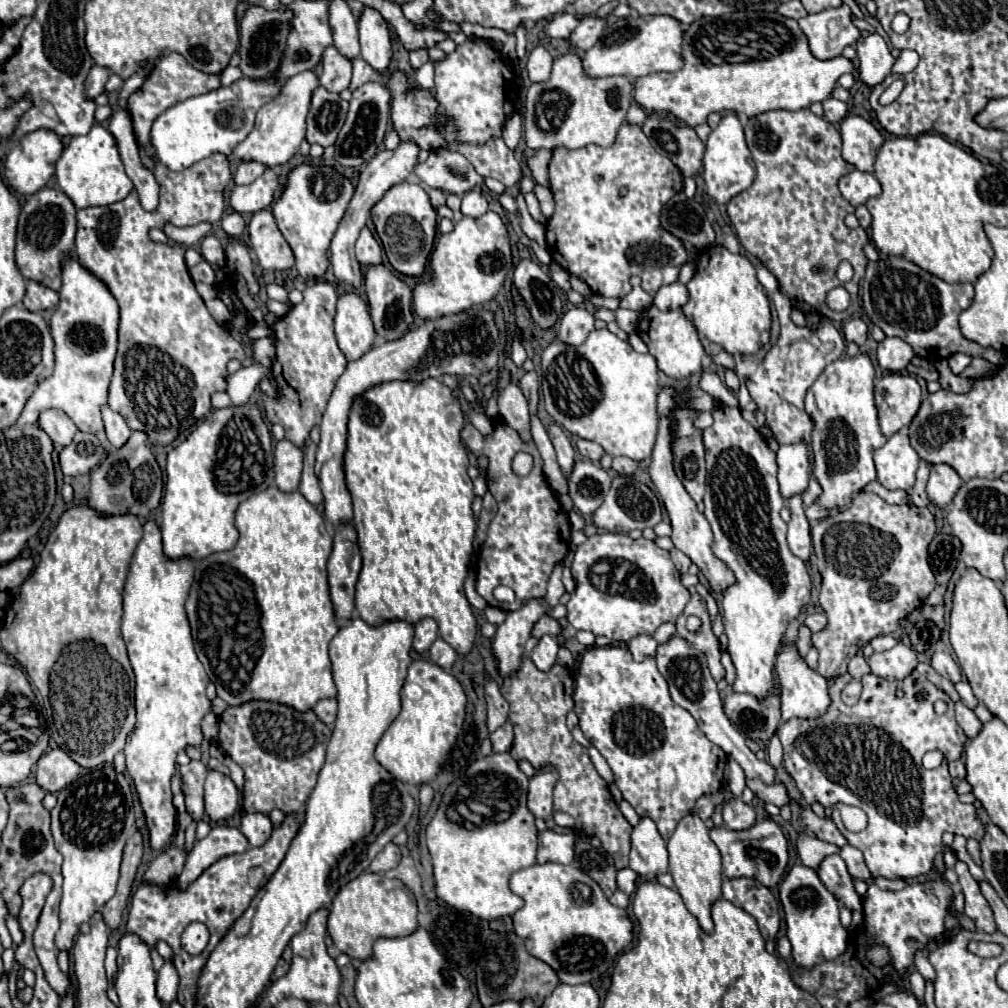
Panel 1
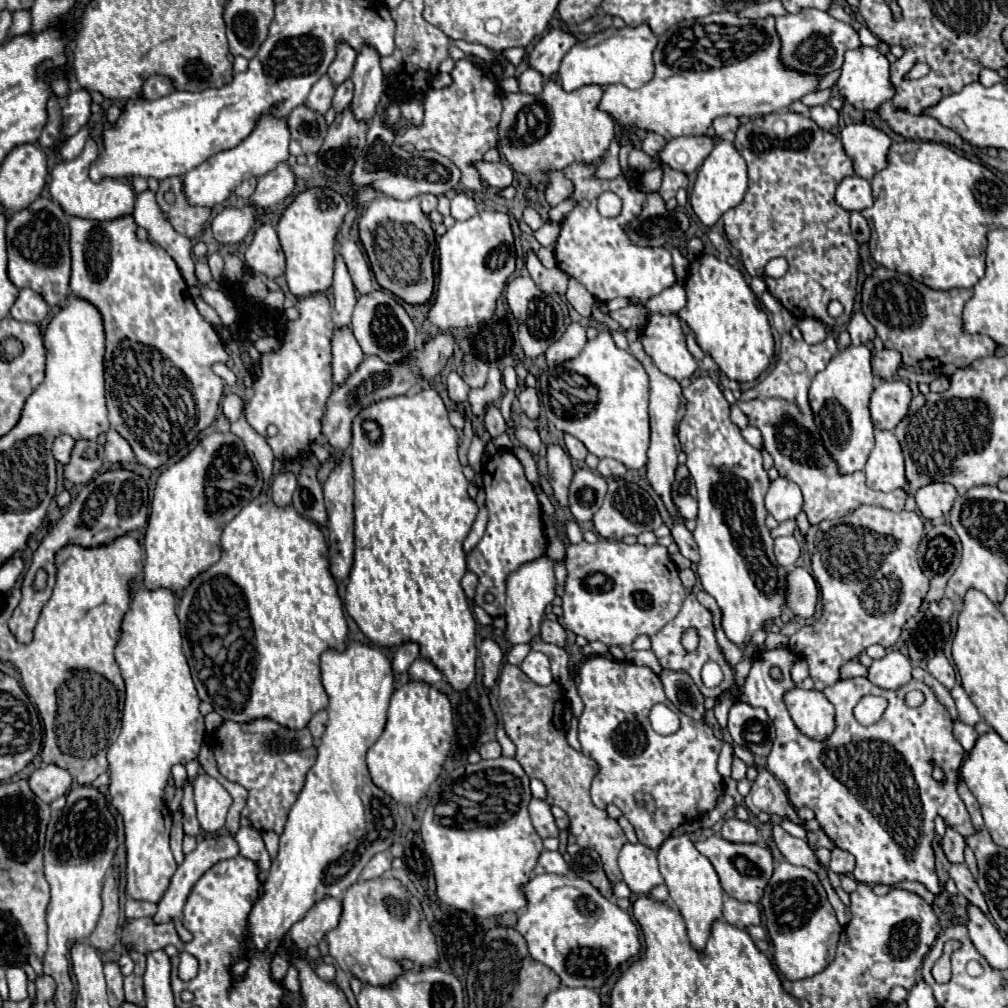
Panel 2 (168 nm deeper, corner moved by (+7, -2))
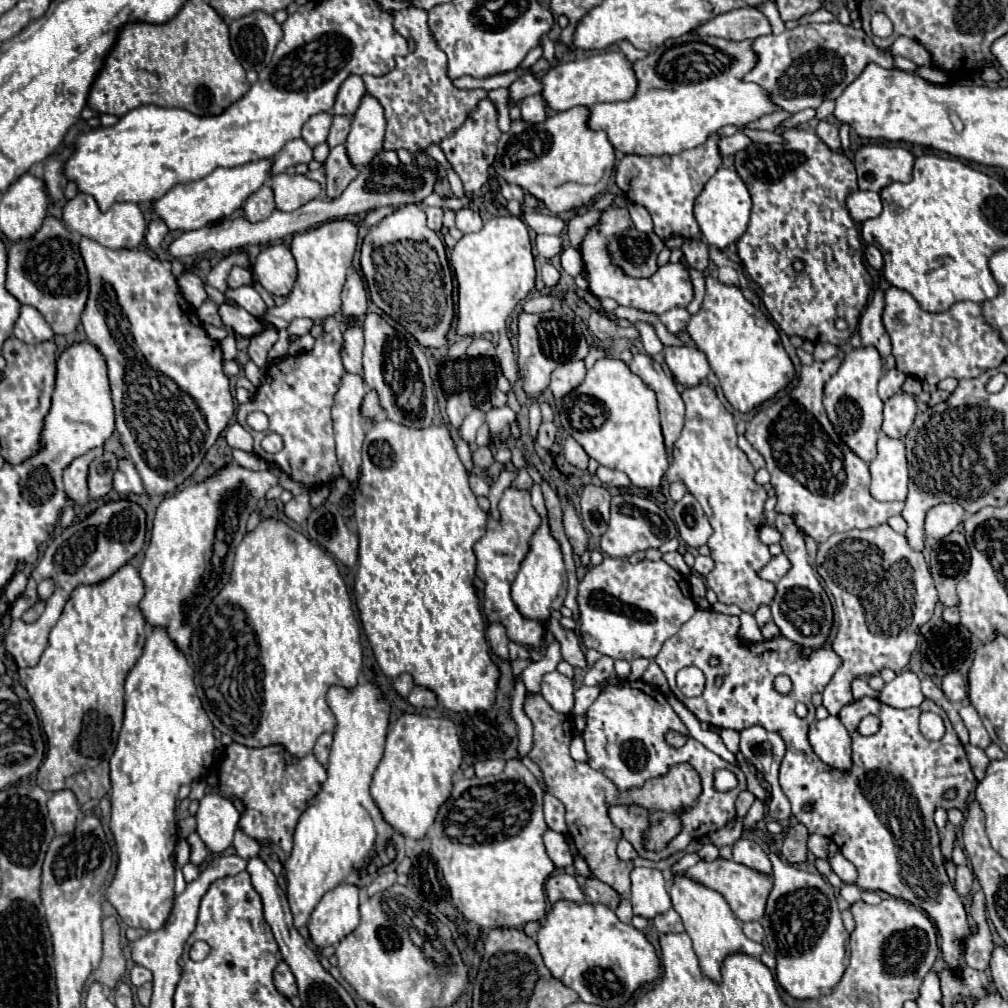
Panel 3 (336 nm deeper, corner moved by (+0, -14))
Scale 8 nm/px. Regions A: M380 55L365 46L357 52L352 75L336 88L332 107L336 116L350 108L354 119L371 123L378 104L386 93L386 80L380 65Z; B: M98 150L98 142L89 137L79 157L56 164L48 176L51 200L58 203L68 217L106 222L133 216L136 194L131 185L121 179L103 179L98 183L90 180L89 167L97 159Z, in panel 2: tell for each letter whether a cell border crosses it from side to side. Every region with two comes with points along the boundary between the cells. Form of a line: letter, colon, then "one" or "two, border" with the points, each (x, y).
A: two, border (349, 77), (352, 84), (349, 107)
B: one

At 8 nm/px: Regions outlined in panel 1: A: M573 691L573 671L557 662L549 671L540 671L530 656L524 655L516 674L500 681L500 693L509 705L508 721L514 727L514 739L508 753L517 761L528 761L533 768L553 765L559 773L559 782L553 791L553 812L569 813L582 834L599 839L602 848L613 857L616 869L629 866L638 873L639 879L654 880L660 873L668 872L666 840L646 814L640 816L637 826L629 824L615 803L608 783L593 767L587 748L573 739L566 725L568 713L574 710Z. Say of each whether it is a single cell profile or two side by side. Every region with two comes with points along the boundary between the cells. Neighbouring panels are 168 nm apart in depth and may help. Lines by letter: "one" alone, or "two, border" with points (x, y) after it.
A: two, border (633, 826), (630, 835), (630, 850), (627, 857), (628, 865)

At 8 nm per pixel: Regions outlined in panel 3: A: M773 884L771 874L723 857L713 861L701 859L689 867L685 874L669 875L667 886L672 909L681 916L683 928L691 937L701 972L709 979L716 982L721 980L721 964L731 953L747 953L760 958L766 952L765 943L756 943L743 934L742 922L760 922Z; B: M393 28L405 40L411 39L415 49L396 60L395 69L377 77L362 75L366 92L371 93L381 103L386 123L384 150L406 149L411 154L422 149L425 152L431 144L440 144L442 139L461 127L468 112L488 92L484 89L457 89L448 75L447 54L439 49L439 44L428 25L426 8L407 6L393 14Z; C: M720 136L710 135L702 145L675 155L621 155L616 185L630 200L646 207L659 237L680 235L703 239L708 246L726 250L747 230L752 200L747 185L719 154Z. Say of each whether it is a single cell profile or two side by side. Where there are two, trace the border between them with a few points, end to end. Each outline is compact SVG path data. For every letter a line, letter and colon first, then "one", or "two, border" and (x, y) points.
A: two, border (685, 875), (714, 888), (726, 900), (732, 912), (742, 921)
B: one
C: two, border (724, 164), (706, 181), (694, 199), (693, 214), (701, 237)

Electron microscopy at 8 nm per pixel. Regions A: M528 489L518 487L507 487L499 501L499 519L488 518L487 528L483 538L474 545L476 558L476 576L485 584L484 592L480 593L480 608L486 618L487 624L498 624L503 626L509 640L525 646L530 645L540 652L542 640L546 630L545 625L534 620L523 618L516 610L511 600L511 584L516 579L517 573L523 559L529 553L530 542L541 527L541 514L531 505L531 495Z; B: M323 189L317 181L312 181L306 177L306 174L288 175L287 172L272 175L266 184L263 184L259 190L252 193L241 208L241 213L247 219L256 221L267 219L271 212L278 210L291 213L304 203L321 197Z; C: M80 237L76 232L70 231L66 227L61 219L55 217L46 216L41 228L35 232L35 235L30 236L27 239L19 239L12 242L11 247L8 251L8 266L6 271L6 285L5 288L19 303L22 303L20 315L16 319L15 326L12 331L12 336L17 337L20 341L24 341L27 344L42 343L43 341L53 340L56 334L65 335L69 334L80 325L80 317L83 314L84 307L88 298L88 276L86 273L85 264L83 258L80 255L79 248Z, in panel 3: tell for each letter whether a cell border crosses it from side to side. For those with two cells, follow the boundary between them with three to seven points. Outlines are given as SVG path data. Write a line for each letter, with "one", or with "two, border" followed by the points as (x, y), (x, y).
A: one
B: two, border (268, 182), (272, 190), (276, 209)
C: two, border (22, 304), (26, 303), (34, 306), (55, 334)

